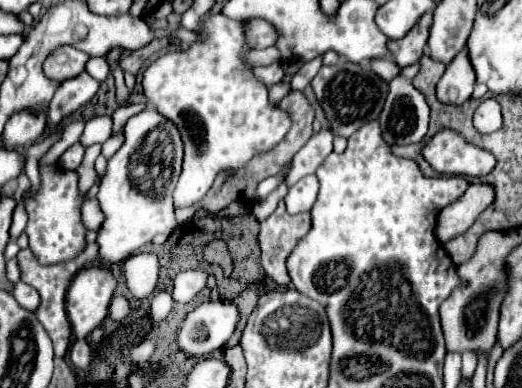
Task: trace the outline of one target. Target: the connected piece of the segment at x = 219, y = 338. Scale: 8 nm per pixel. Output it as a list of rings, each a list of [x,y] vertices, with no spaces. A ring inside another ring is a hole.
[[[207,301],[193,309],[179,329],[179,349],[207,357],[215,349],[221,349],[233,335],[239,311],[229,301]]]

